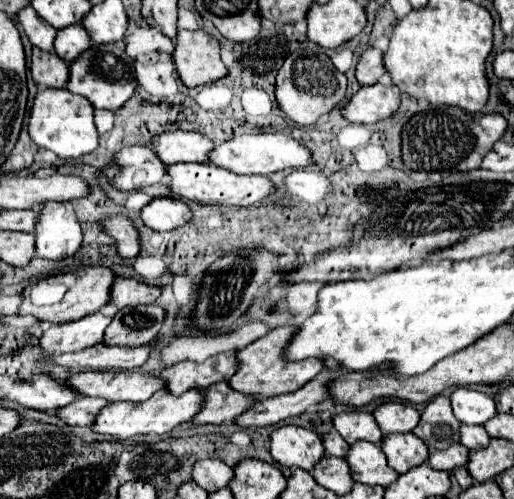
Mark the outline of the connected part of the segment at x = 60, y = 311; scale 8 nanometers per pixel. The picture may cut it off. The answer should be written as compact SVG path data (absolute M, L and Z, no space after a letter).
M87 266L87 268L79 268L67 274L57 276L59 282L63 282L67 286L67 292L63 296L61 302L51 304L51 306L35 306L29 298L29 288L23 292L23 304L19 308L19 314L31 314L37 320L49 320L53 324L61 324L61 322L69 322L69 320L79 320L85 318L97 310L101 310L105 304L109 304L111 300L111 288L115 282L115 272L107 266Z

